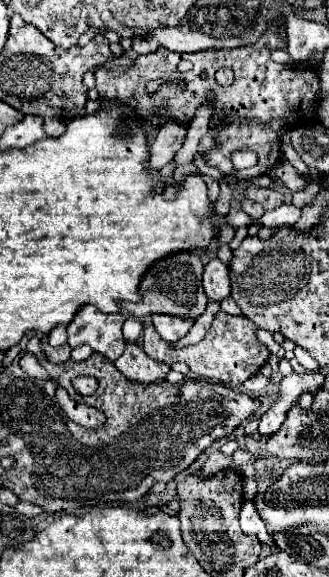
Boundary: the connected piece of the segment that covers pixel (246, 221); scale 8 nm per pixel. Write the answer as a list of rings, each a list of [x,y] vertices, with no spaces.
[[[231,210],[227,216],[225,216],[225,222],[233,228],[239,228],[239,226],[251,226],[255,224],[255,220],[251,216],[247,216],[243,210]]]

